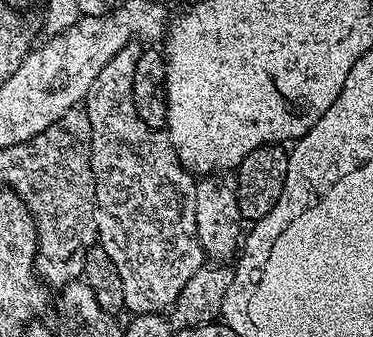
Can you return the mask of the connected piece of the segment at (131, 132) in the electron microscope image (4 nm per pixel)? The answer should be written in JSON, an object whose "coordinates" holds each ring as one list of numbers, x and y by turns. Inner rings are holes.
{"coordinates":[[138,41,128,42,127,46,117,52,117,56,113,56,113,60,109,60,109,64,105,64,105,68,101,68,97,80,93,80,85,99,85,109,89,116,89,128,91,129,91,167,95,177,95,219,99,225,97,242,98,245,105,248,105,252,109,252,113,264,117,264,117,272,121,272,121,284,125,284,125,307,128,311,131,310,132,315,158,314,170,311,177,296,181,294,181,288,185,288,185,284,189,284,193,272,197,272,197,268,201,268,205,261,205,255,199,246,199,237,197,236,196,175,192,174,190,170,186,170,181,164,166,129,149,128,149,124,145,124,145,120,141,120,137,116,137,108,133,108,133,71,137,69,140,53,141,46]]}

